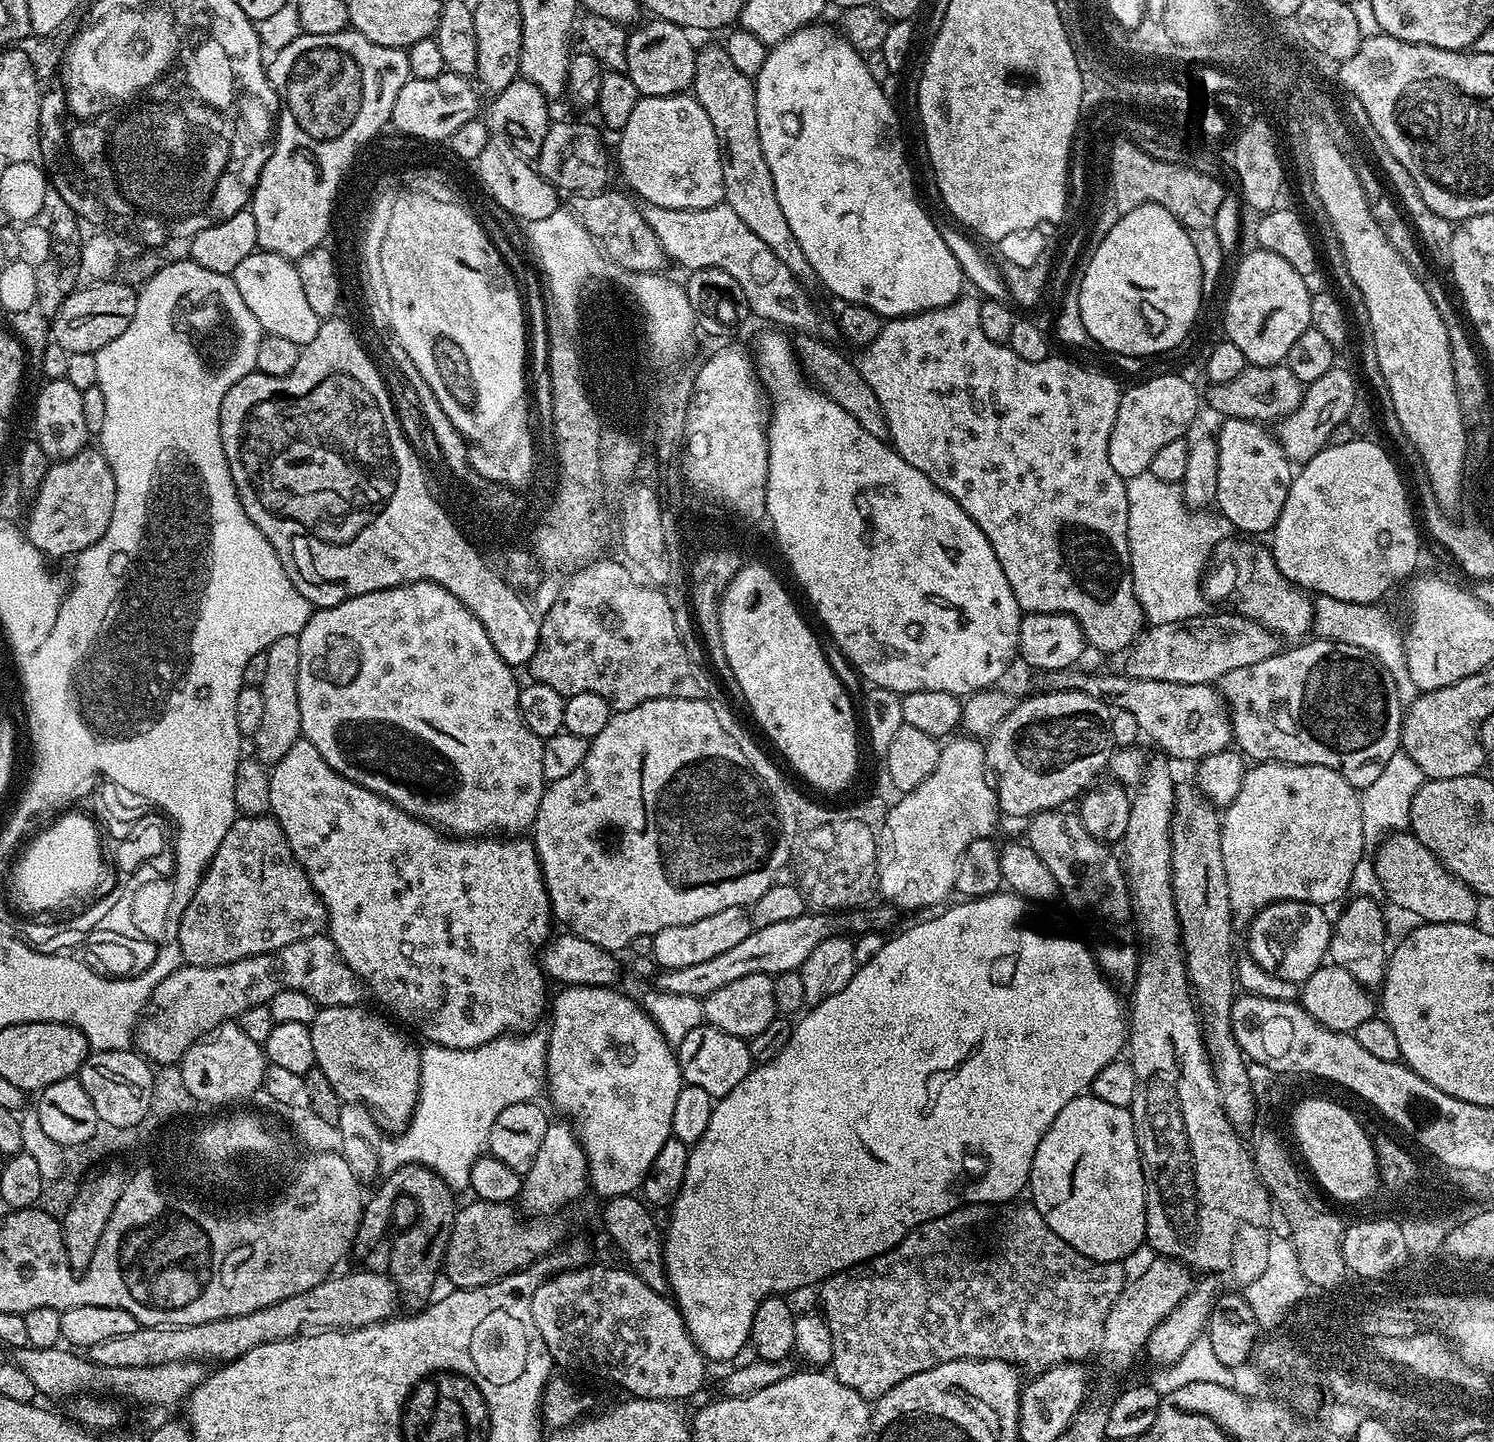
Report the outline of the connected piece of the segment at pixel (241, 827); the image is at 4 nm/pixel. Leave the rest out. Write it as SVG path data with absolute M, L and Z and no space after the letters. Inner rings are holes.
M237 815L182 914L178 946L184 964L218 966L319 936L327 923L326 906L296 861L276 817Z

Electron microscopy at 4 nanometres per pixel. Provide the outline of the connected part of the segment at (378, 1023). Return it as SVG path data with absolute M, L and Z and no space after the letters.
M322 1006L309 1028L316 1068L340 1100L364 1105L385 1133L399 1134L411 1122L420 1097L421 1049L415 1048L388 1020L367 1012L364 1006Z

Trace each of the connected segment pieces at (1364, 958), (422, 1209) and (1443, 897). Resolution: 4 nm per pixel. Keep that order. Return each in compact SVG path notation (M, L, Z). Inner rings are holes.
M1353 897L1353 900L1334 922L1331 940L1328 943L1328 958L1341 971L1367 988L1377 987L1384 976L1388 957L1386 924L1384 916L1373 897Z
M406 1164L396 1171L400 1175L402 1194L410 1195L415 1200L415 1204L419 1208L418 1218L408 1228L399 1231L398 1235L388 1254L388 1274L396 1283L397 1295L410 1310L419 1310L425 1307L429 1300L433 1297L432 1290L436 1282L436 1276L439 1277L443 1269L444 1254L448 1249L449 1236L453 1230L453 1222L456 1220L458 1204L454 1202L455 1193L453 1189L441 1178L436 1172L424 1167L421 1164Z
M1402 830L1391 833L1380 841L1375 852L1374 863L1380 891L1383 899L1388 899L1394 907L1417 916L1417 921L1429 924L1471 924L1477 919L1476 893L1458 877L1451 876L1434 858L1434 854L1430 854L1426 846L1418 842L1416 836Z

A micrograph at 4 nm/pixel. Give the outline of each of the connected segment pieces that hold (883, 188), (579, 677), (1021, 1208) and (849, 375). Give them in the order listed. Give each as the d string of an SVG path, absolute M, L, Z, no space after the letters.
M824 22L800 28L791 38L771 45L762 70L754 77L754 83L758 106L758 138L762 142L762 154L766 154L766 166L770 166L770 174L774 178L778 206L782 206L782 214L786 214L786 222L790 222L790 231L794 238L798 238L802 254L806 254L810 266L816 271L816 280L824 283L840 302L861 304L882 318L912 316L915 312L941 308L960 299L966 284L958 261L943 241L938 224L928 217L927 210L918 201L912 200L916 194L916 184L910 177L904 176L908 172L908 160L904 157L904 140L900 137L900 120L896 117L896 108L888 101L882 85L870 74L865 57L848 43L847 38L835 27L827 28Z
M595 559L573 571L568 585L559 589L555 602L543 613L538 650L534 650L534 658L526 665L526 672L532 675L529 677L537 684L551 686L566 698L587 692L602 694L613 712L634 710L634 706L658 698L709 699L708 680L688 657L687 646L680 644L676 612L660 593L663 591L632 581L627 563L602 559Z
M1012 1202L1003 1209L1000 1216L1000 1249L996 1256L984 1256L981 1260L967 1260L964 1256L956 1256L960 1252L960 1244L956 1239L964 1236L967 1232L972 1232L984 1219L987 1218L989 1209L982 1204L970 1204L962 1208L956 1208L950 1214L934 1218L930 1222L922 1222L898 1246L894 1246L889 1252L882 1253L881 1256L875 1256L872 1260L863 1260L861 1264L856 1264L853 1268L847 1268L845 1272L835 1272L827 1280L819 1285L820 1304L824 1321L830 1326L830 1334L834 1338L834 1354L830 1371L832 1375L838 1377L850 1390L862 1394L865 1400L875 1402L881 1396L885 1396L893 1386L918 1374L922 1370L930 1370L942 1362L951 1360L1004 1360L1008 1364L1015 1364L1021 1369L1029 1368L1032 1374L1045 1372L1048 1368L1055 1368L1058 1364L1069 1362L1087 1361L1087 1356L1097 1351L1100 1337L1104 1330L1104 1323L1114 1306L1114 1302L1120 1296L1120 1291L1126 1283L1124 1276L1125 1265L1119 1260L1091 1260L1086 1258L1074 1246L1062 1242L1050 1226L1038 1214L1036 1205L1031 1202Z
M800 334L795 337L794 347L796 349L796 358L800 362L800 367L807 379L821 392L825 392L866 434L874 434L874 438L882 441L889 439L888 422L884 418L884 411L880 409L878 398L874 398L874 390L866 386L866 378L862 378L859 367L852 364L836 348L831 348L824 340L815 340L817 337L812 334Z

